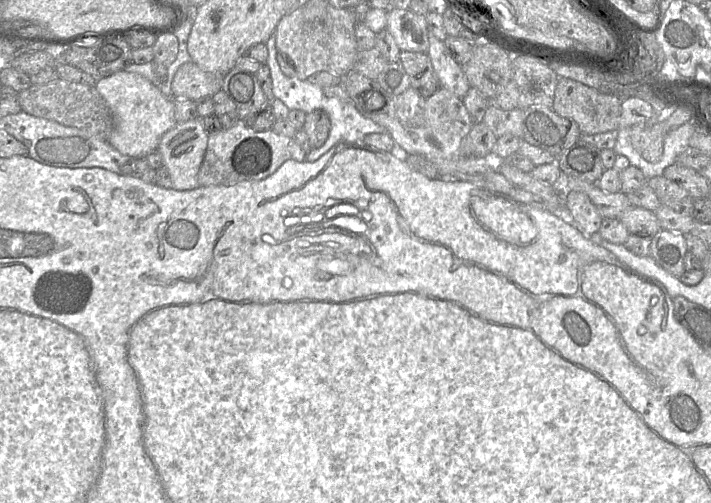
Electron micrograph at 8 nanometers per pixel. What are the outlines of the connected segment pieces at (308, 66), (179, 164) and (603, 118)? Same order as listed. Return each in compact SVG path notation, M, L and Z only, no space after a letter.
M329 6L321 22L307 22L303 8L285 14L275 29L276 58L281 71L300 80L322 71L344 77L352 71L358 53L355 25L355 18L347 8Z
M203 118L177 123L161 138L158 151L168 171L172 188L178 191L200 187L198 173L207 149L208 135Z
M559 77L552 109L560 116L575 121L583 135L594 135L618 130L622 98L602 93L578 81Z

